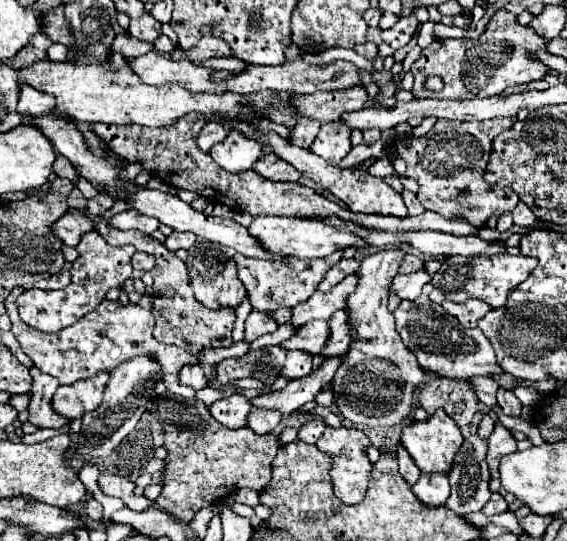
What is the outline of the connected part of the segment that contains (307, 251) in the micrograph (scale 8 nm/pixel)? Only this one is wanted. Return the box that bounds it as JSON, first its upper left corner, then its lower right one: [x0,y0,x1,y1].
[247,215,365,259]

